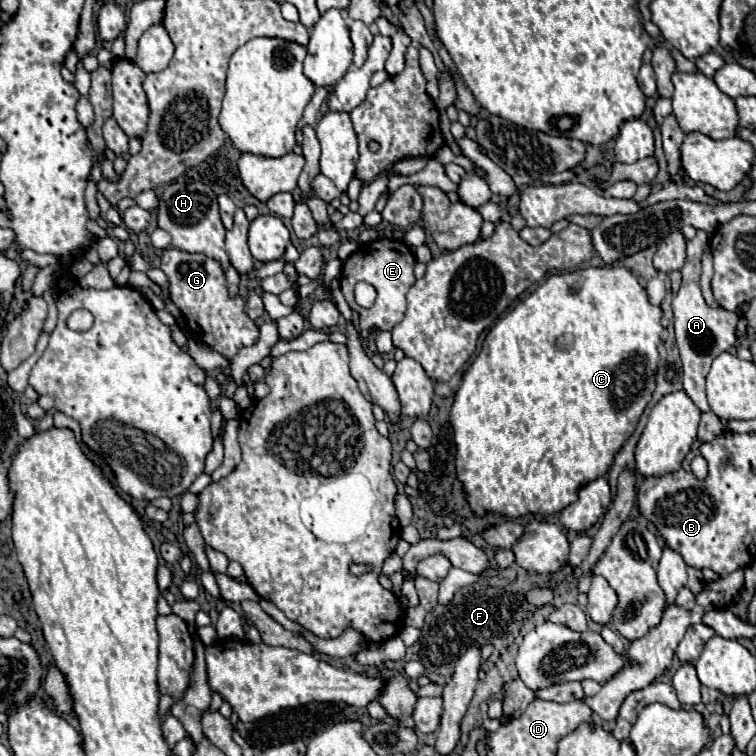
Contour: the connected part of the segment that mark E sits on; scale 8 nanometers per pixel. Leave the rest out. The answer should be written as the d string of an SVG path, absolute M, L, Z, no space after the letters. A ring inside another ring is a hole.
M375 239L371 243L359 245L359 249L347 261L343 261L339 287L347 305L359 313L359 335L365 345L369 343L369 335L373 331L391 331L403 319L407 309L405 295L409 287L415 283L413 267L415 267L413 251L405 241L397 241L397 239ZM359 281L365 281L377 289L377 301L371 309L359 307L353 297L353 289Z

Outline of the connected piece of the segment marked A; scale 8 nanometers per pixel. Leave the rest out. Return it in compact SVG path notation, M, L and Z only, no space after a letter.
M697 231L695 239L687 241L687 259L681 269L683 283L671 303L673 317L675 317L675 339L677 339L677 347L679 347L681 361L683 361L683 387L685 387L685 393L691 397L691 401L701 411L709 411L707 395L705 395L705 375L709 373L713 359L735 345L735 341L737 341L735 331L737 331L737 323L739 323L739 313L725 311L723 307L713 309L705 303L705 299L701 295L701 289L699 289L701 255L703 255L705 247L709 245L709 241L711 241L711 237L705 231Z

